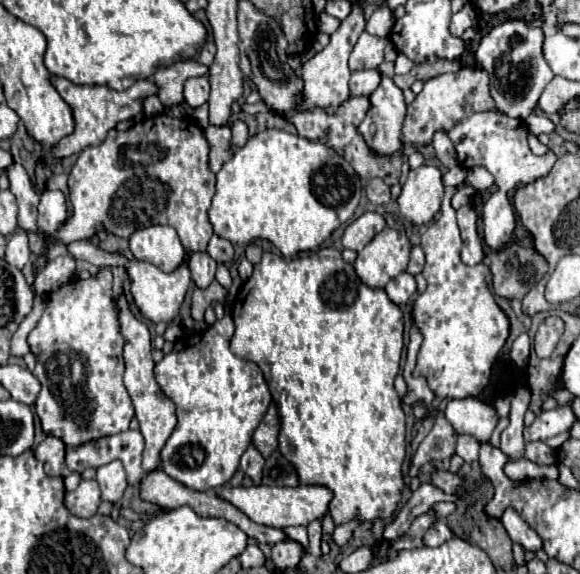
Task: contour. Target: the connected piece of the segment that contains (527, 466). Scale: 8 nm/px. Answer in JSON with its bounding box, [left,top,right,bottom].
[504,458,558,480]

